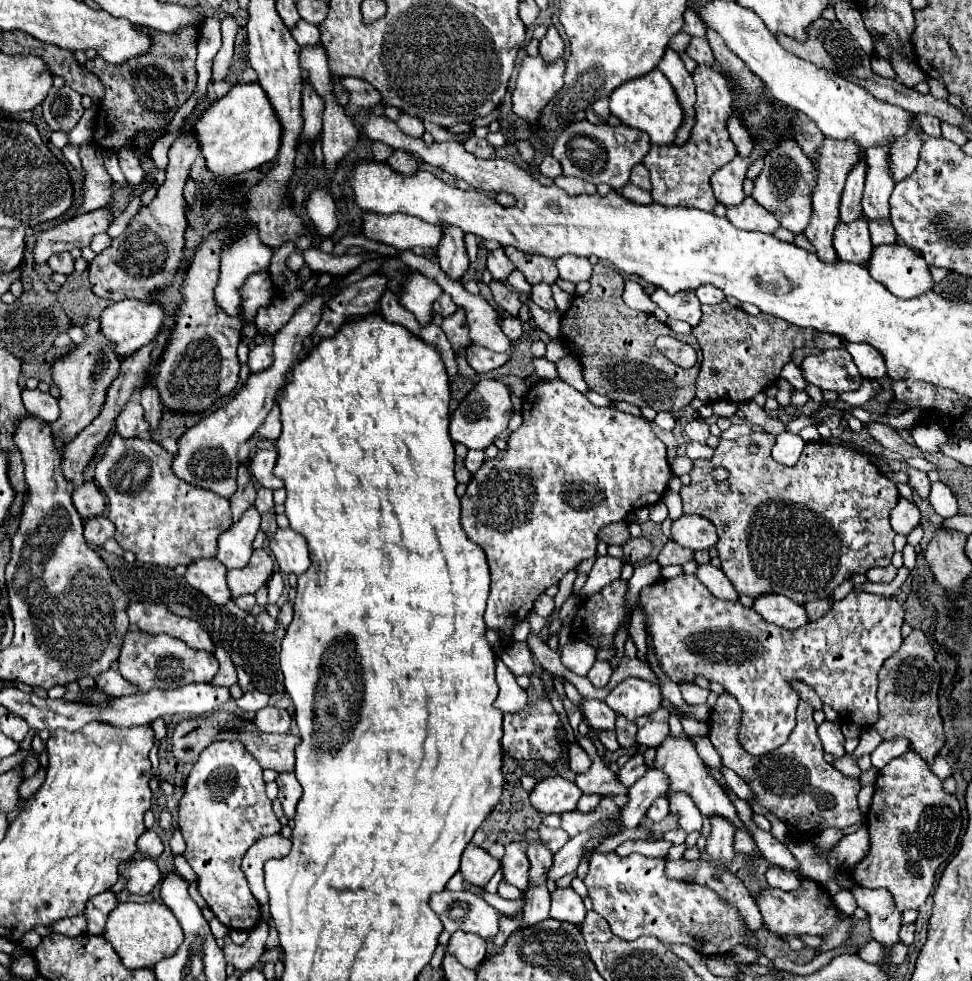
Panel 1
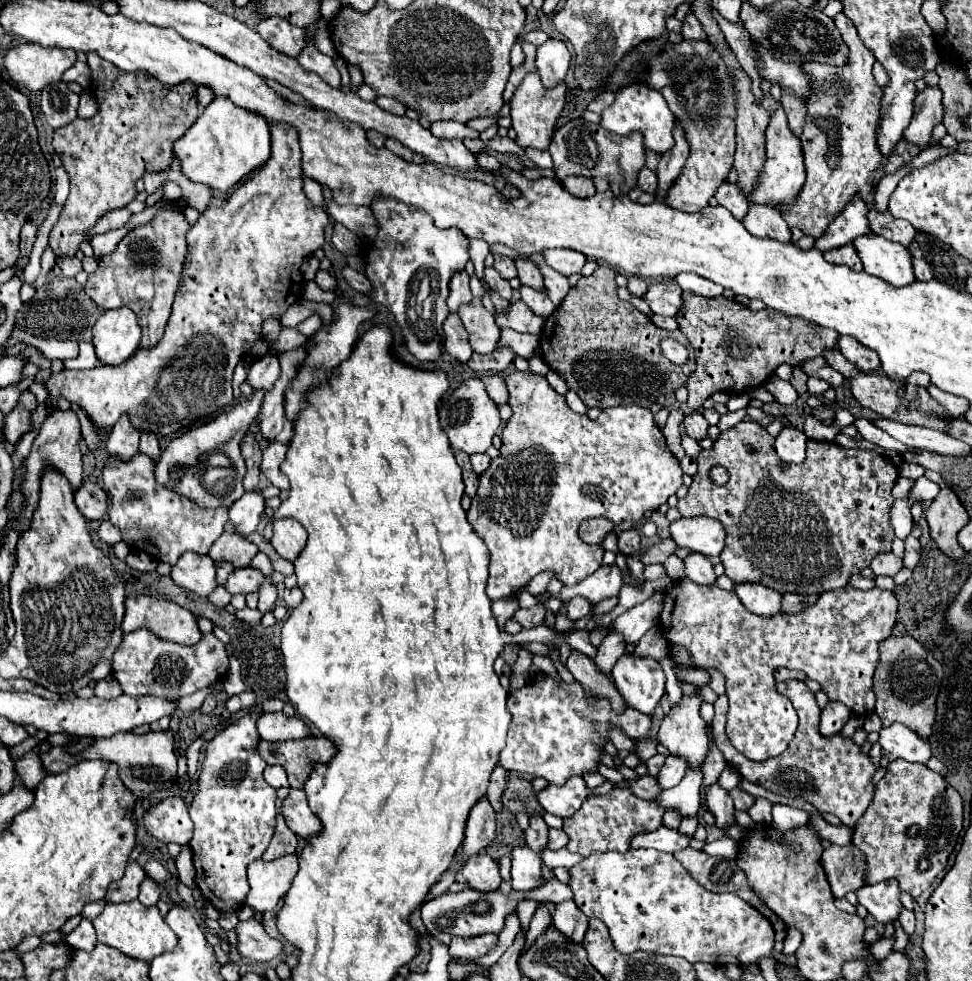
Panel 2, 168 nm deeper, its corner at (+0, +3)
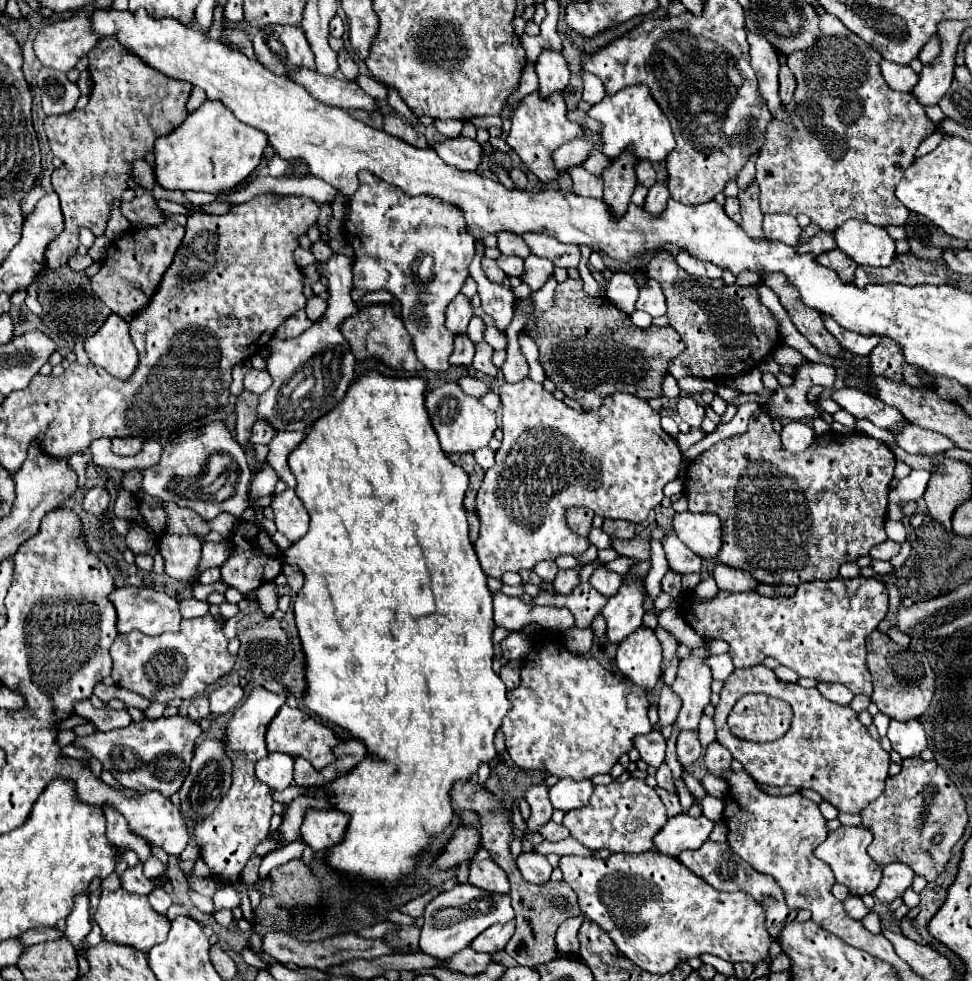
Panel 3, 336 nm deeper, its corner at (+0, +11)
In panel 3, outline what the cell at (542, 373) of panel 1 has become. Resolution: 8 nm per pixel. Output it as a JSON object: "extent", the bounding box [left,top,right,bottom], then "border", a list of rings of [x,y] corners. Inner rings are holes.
{"extent":[483,325,507,349],"border":[[[489,325],[489,327],[485,327],[485,337],[483,337],[493,349],[505,349],[507,347],[507,337],[505,337],[505,333],[501,333],[501,331],[497,331],[493,325]]]}

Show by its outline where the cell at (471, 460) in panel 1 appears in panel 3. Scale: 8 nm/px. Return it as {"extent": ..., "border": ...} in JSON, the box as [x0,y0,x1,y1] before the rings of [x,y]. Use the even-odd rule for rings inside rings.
{"extent":[473,447,495,469],"border":[[[483,447],[483,449],[475,451],[473,455],[475,455],[477,463],[479,463],[483,469],[489,469],[489,467],[493,465],[493,461],[495,461],[495,453],[493,453],[489,447]]]}

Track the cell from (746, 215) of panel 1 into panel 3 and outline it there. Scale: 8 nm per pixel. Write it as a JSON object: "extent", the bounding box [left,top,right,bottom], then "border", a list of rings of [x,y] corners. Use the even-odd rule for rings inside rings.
{"extent":[763,215,801,245],"border":[[[765,215],[763,231],[769,241],[781,241],[785,245],[799,245],[801,227],[793,215]]]}

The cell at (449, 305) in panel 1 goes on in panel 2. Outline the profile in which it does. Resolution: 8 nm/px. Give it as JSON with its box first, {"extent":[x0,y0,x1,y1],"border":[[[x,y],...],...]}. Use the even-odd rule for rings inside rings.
{"extent":[443,313,473,363],"border":[[[449,313],[449,317],[443,323],[443,331],[447,335],[445,351],[449,355],[453,355],[457,361],[467,363],[469,357],[471,357],[471,353],[473,353],[473,349],[469,345],[469,337],[467,337],[465,327],[463,327],[463,323],[461,323],[461,319],[459,319],[457,313]]]}

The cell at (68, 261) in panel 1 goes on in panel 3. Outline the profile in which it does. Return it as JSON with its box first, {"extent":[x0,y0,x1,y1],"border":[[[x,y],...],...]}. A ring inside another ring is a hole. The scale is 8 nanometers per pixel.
{"extent":[67,253,93,271],"border":[[[77,253],[77,255],[73,255],[73,257],[69,259],[67,265],[69,265],[73,271],[85,271],[91,263],[93,263],[93,259],[91,259],[89,255],[79,255],[79,253]]]}

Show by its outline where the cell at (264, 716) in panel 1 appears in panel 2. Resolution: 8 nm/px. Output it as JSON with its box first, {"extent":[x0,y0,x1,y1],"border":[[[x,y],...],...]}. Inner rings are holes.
{"extent":[257,713,307,741],"border":[[[263,713],[257,721],[259,735],[265,741],[289,741],[307,737],[307,725],[297,717],[287,717],[285,713]]]}

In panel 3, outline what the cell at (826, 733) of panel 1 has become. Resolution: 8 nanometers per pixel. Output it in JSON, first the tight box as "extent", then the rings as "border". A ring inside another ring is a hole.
{"extent":[817,683,853,705],"border":[[[817,683],[817,689],[819,689],[819,693],[823,695],[823,697],[827,697],[829,701],[833,701],[833,703],[841,703],[841,705],[847,705],[847,703],[851,703],[851,699],[853,699],[853,693],[847,689],[847,687],[843,687],[843,685],[839,685],[839,683]]]}

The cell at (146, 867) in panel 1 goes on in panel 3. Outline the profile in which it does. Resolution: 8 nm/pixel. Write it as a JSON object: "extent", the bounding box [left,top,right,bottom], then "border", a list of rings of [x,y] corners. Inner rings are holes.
{"extent":[149,889,173,915],"border":[[[157,889],[157,891],[153,891],[153,893],[149,895],[149,901],[151,901],[151,907],[153,907],[157,913],[161,913],[161,915],[165,915],[167,909],[171,907],[171,903],[173,903],[165,889]]]}

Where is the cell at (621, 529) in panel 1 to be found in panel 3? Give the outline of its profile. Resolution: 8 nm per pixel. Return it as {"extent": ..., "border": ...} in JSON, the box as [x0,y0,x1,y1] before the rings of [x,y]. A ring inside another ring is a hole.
{"extent":[565,507,593,537],"border":[[[569,507],[565,511],[565,519],[567,519],[567,525],[573,533],[577,535],[583,535],[587,537],[589,535],[589,529],[591,529],[591,521],[593,521],[593,511],[591,509],[585,509],[585,507]]]}

